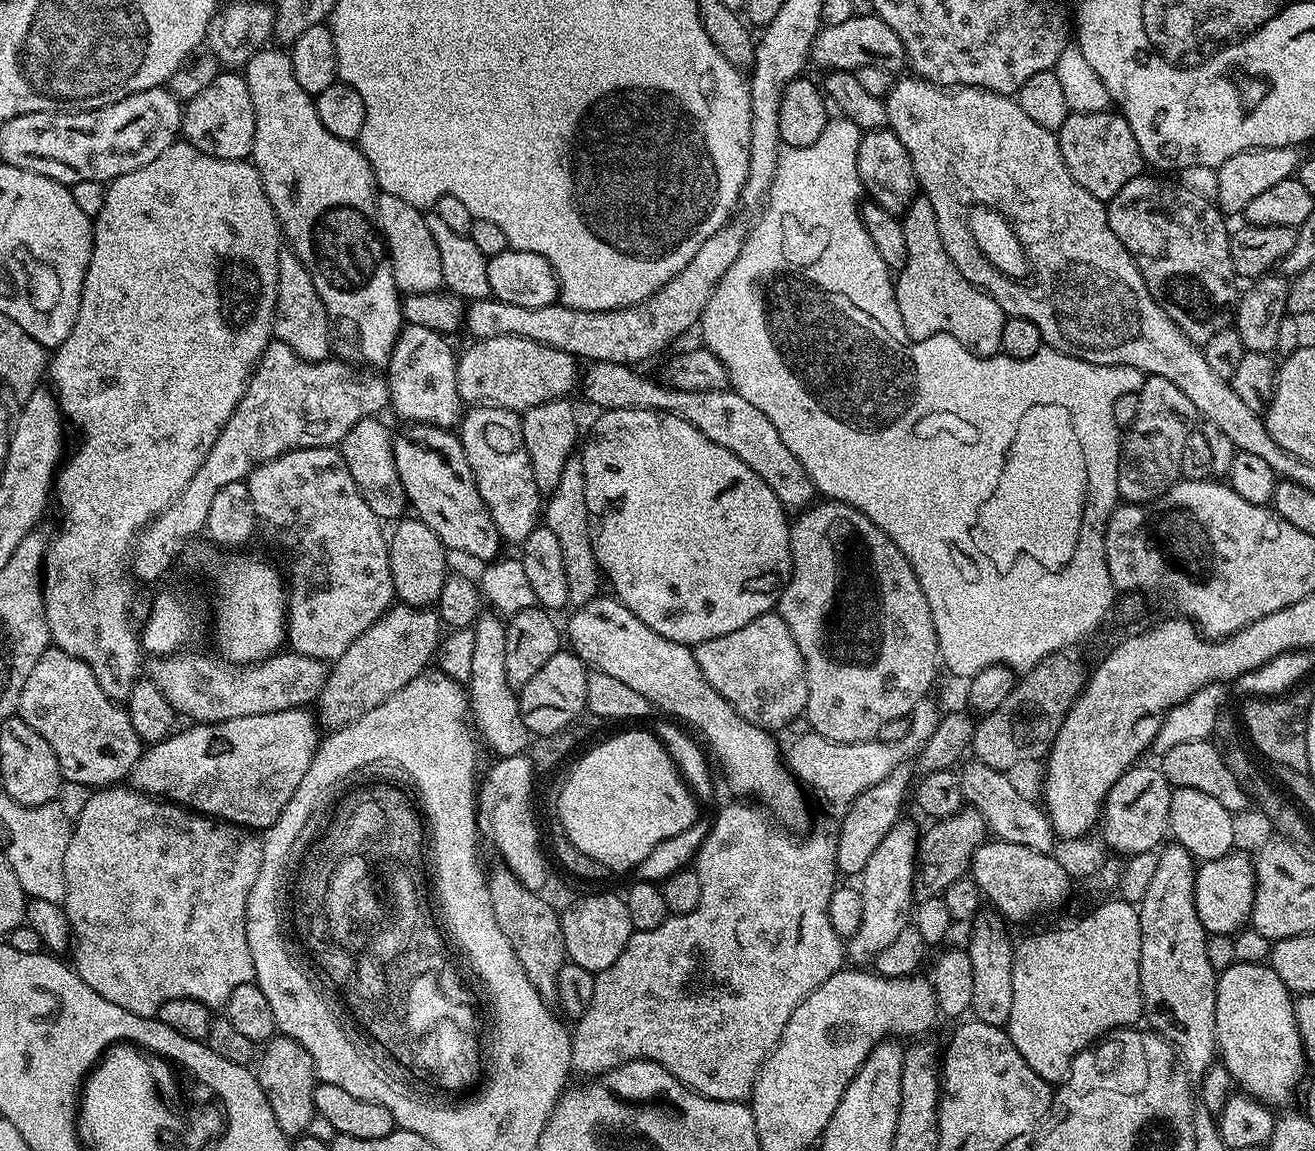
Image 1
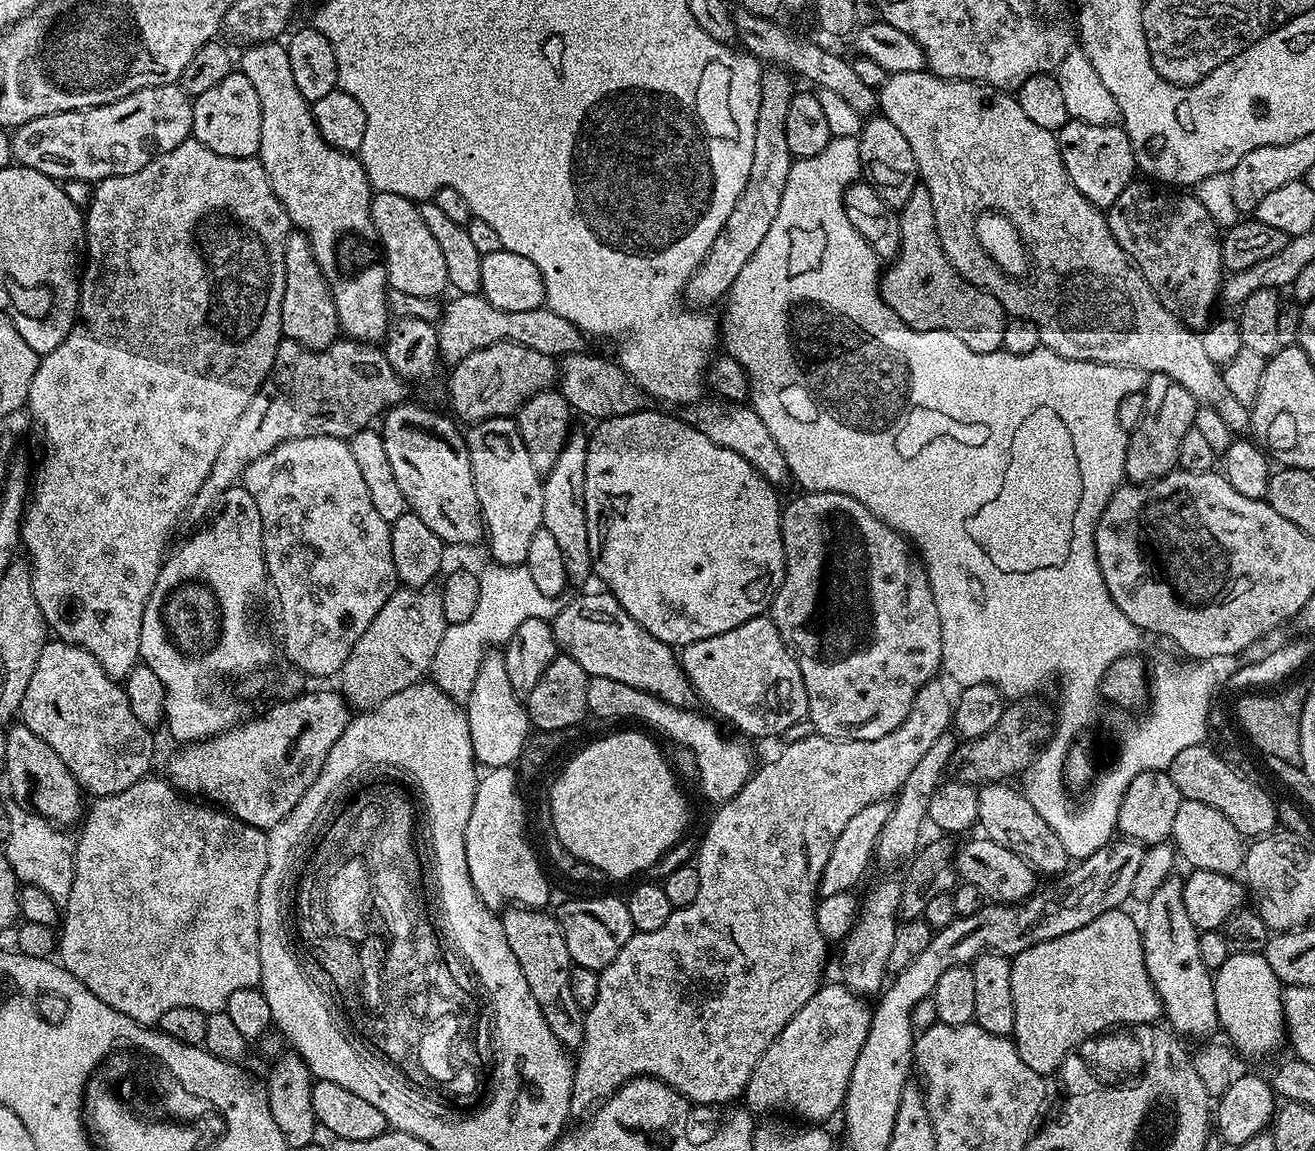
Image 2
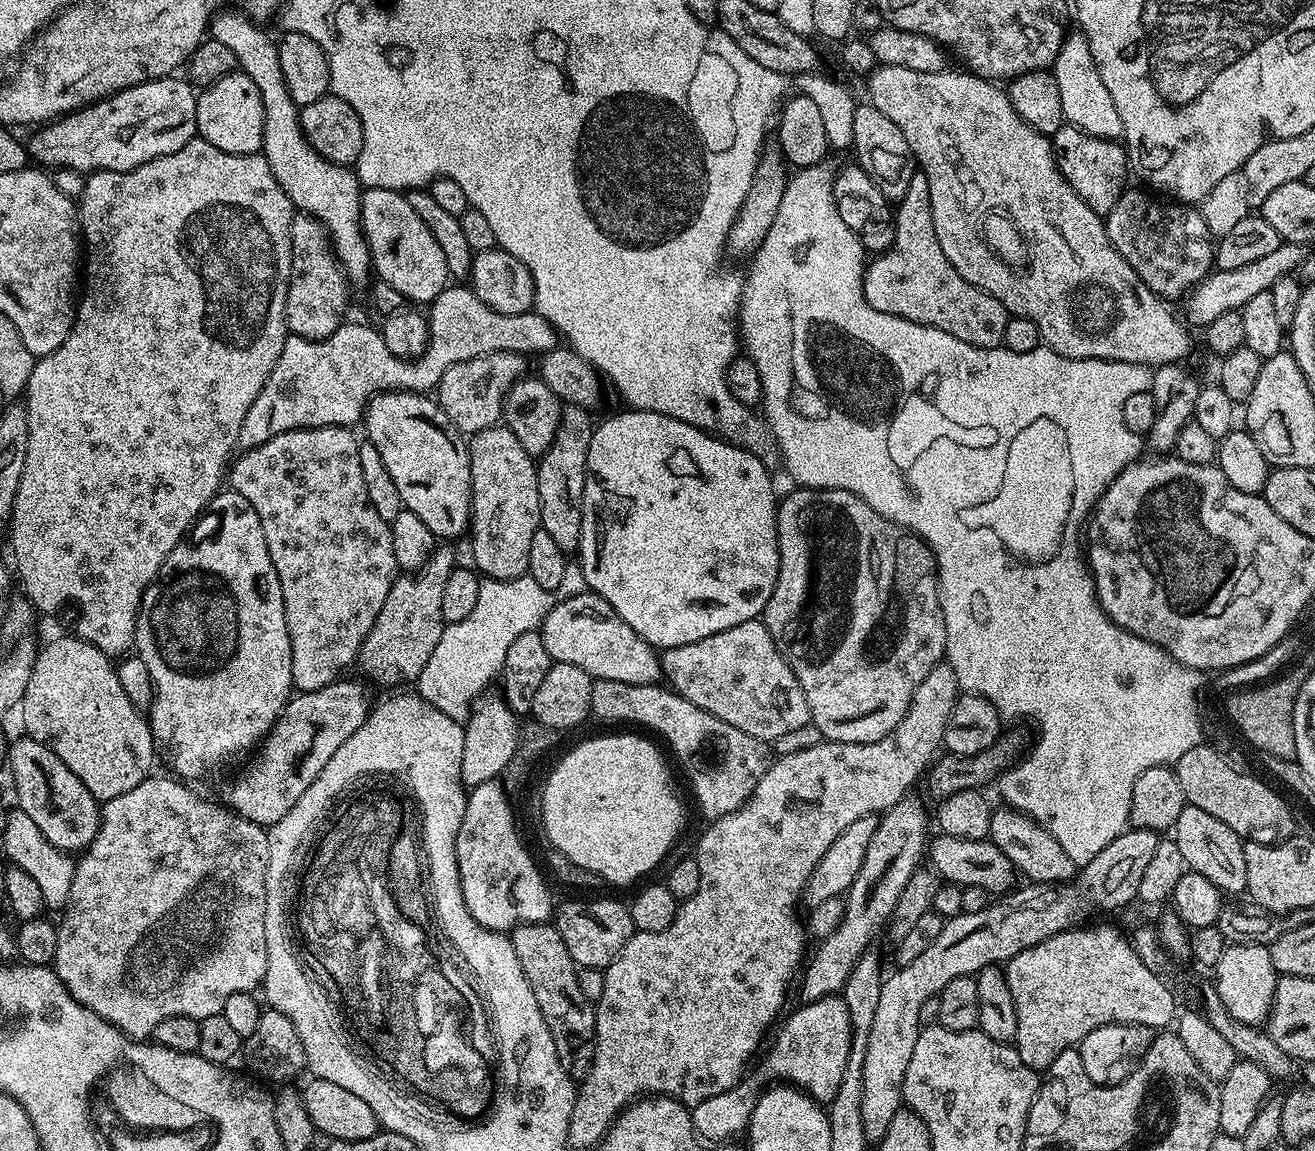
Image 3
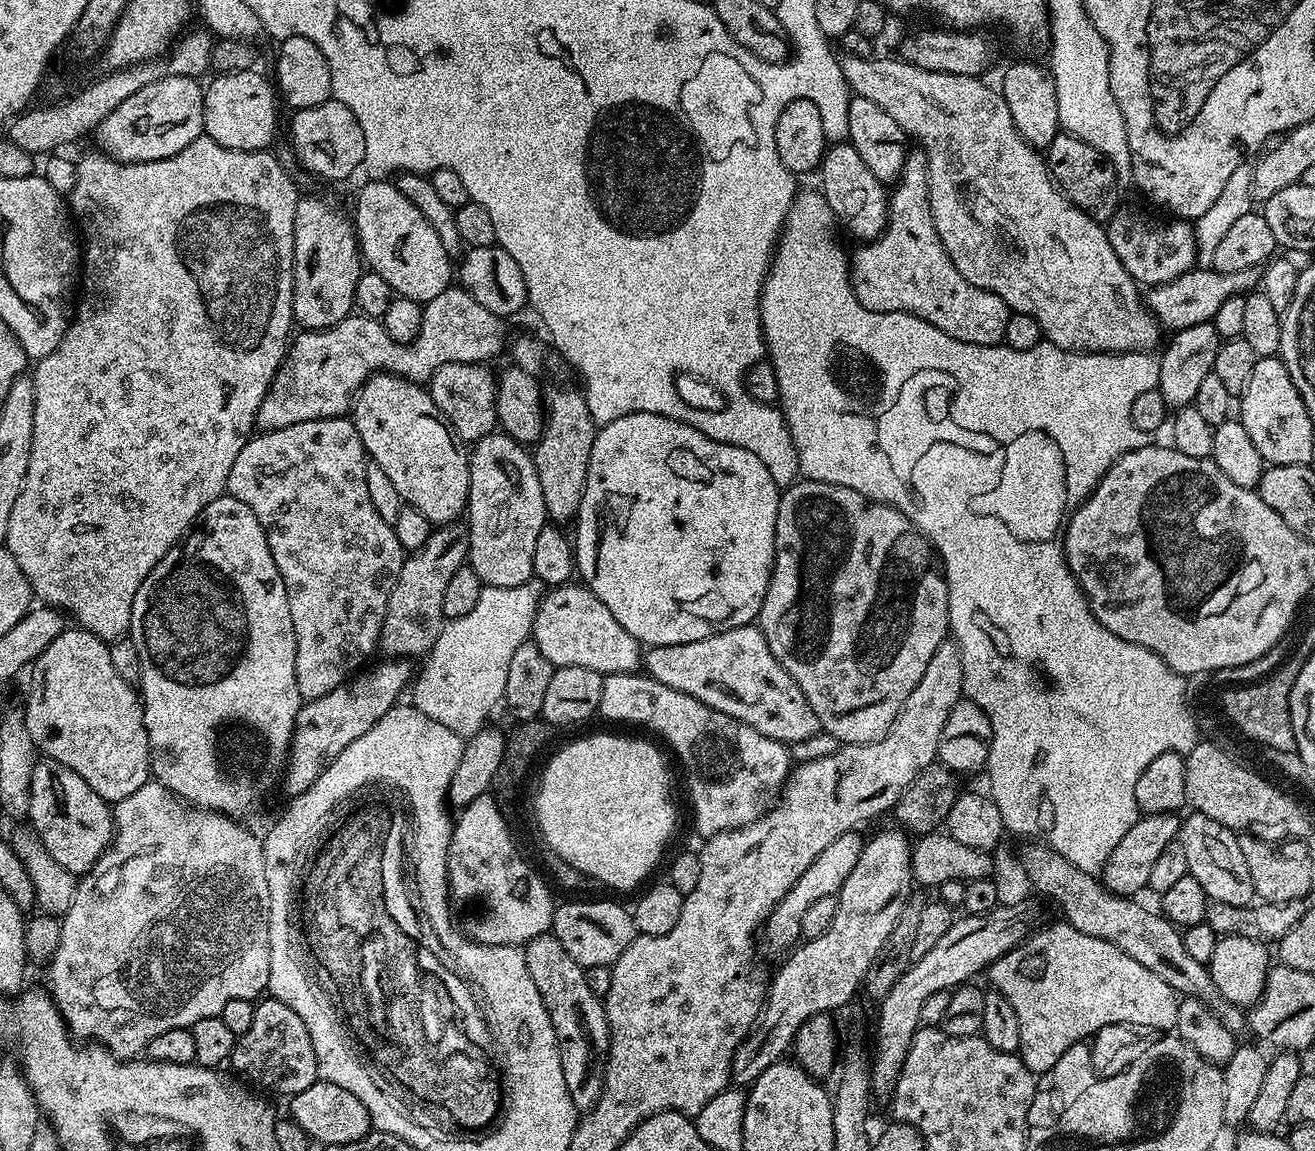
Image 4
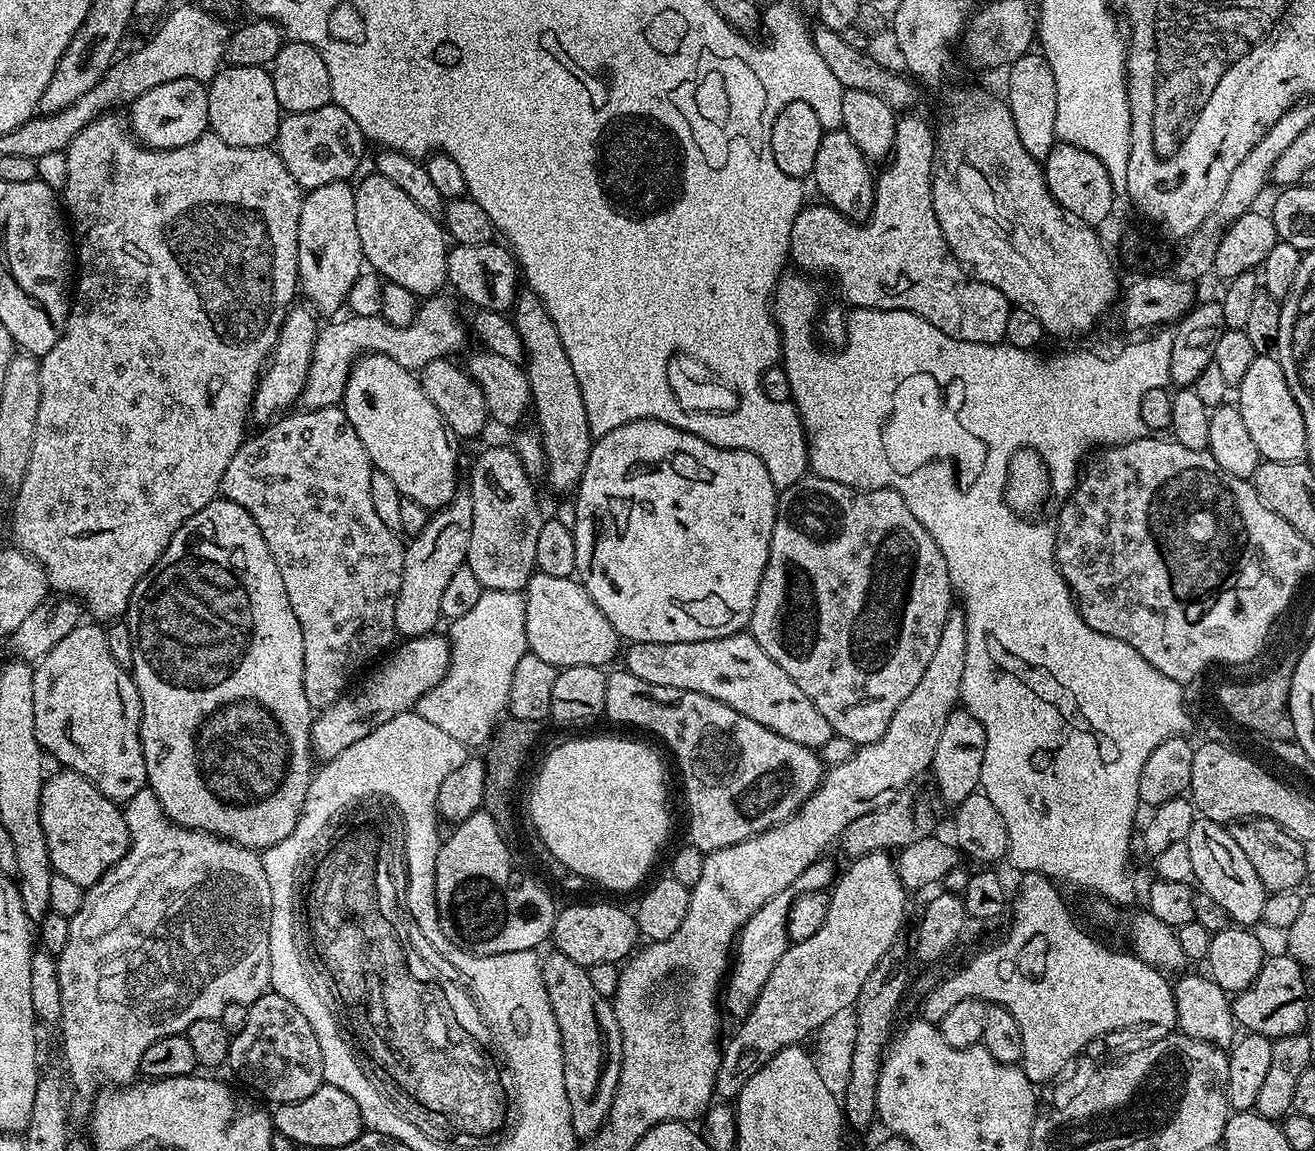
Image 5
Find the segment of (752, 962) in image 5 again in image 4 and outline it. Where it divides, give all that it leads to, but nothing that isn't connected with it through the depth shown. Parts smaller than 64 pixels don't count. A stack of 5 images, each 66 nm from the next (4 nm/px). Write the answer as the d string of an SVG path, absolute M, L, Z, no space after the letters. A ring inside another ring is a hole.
M853 830L842 834L842 838L834 838L834 842L830 842L830 846L826 846L826 850L822 850L822 854L814 858L814 862L810 862L810 866L802 873L802 878L798 878L798 882L794 882L794 886L786 890L784 897L774 906L774 910L762 925L762 940L764 936L770 951L787 953L801 939L800 923L806 909L822 898L840 895L842 886L854 871L854 865L866 843L865 837L860 837L860 834L859 831Z

